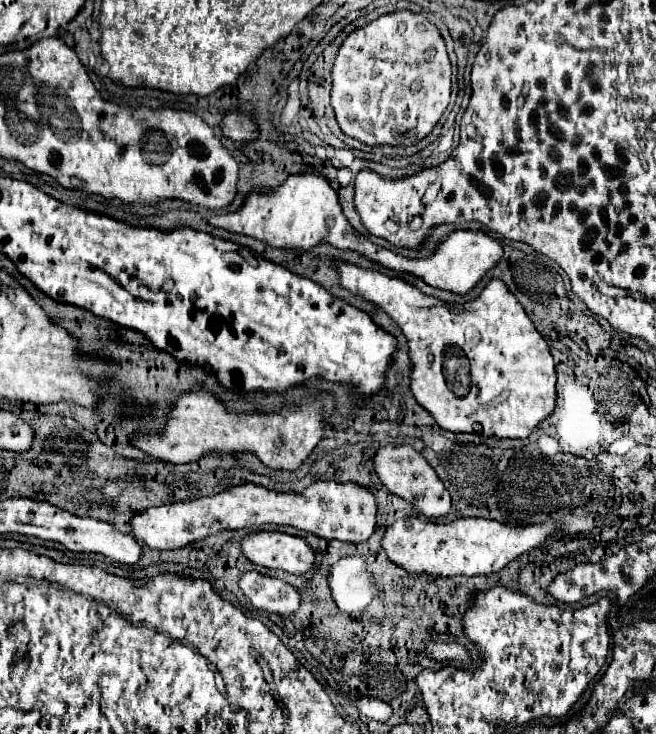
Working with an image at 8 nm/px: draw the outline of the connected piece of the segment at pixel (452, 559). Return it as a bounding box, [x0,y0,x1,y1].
[382,517,558,575]

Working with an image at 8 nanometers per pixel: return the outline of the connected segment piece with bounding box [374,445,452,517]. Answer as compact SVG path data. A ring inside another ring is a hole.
M386 445L378 449L374 457L374 467L380 477L380 481L388 487L390 493L414 503L426 517L440 517L446 515L452 507L450 503L450 493L444 487L444 483L438 479L436 471L428 465L428 461L416 453L408 445Z

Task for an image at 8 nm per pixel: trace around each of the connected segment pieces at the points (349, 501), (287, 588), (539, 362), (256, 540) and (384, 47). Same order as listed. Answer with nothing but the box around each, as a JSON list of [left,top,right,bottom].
[[132,483,376,549],[240,571,300,615],[338,263,556,439],[242,531,314,575],[332,11,450,147]]

